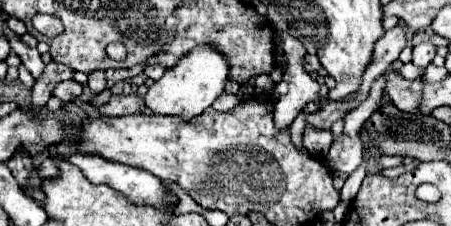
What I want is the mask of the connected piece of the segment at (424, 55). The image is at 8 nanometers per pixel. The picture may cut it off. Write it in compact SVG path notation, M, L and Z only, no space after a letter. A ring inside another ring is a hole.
M423 42L423 44L417 44L413 48L413 60L411 62L419 68L425 68L431 64L433 56L435 56L435 46L431 42Z

